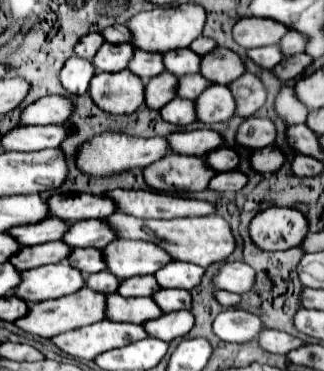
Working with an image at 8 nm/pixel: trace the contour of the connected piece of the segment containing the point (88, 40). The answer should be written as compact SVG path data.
M99 33L83 35L83 37L79 39L79 43L75 45L73 53L75 53L77 57L81 57L81 59L91 61L91 59L93 59L93 55L97 53L97 49L99 49L99 45L101 45L101 43L103 43L103 37L101 37Z

